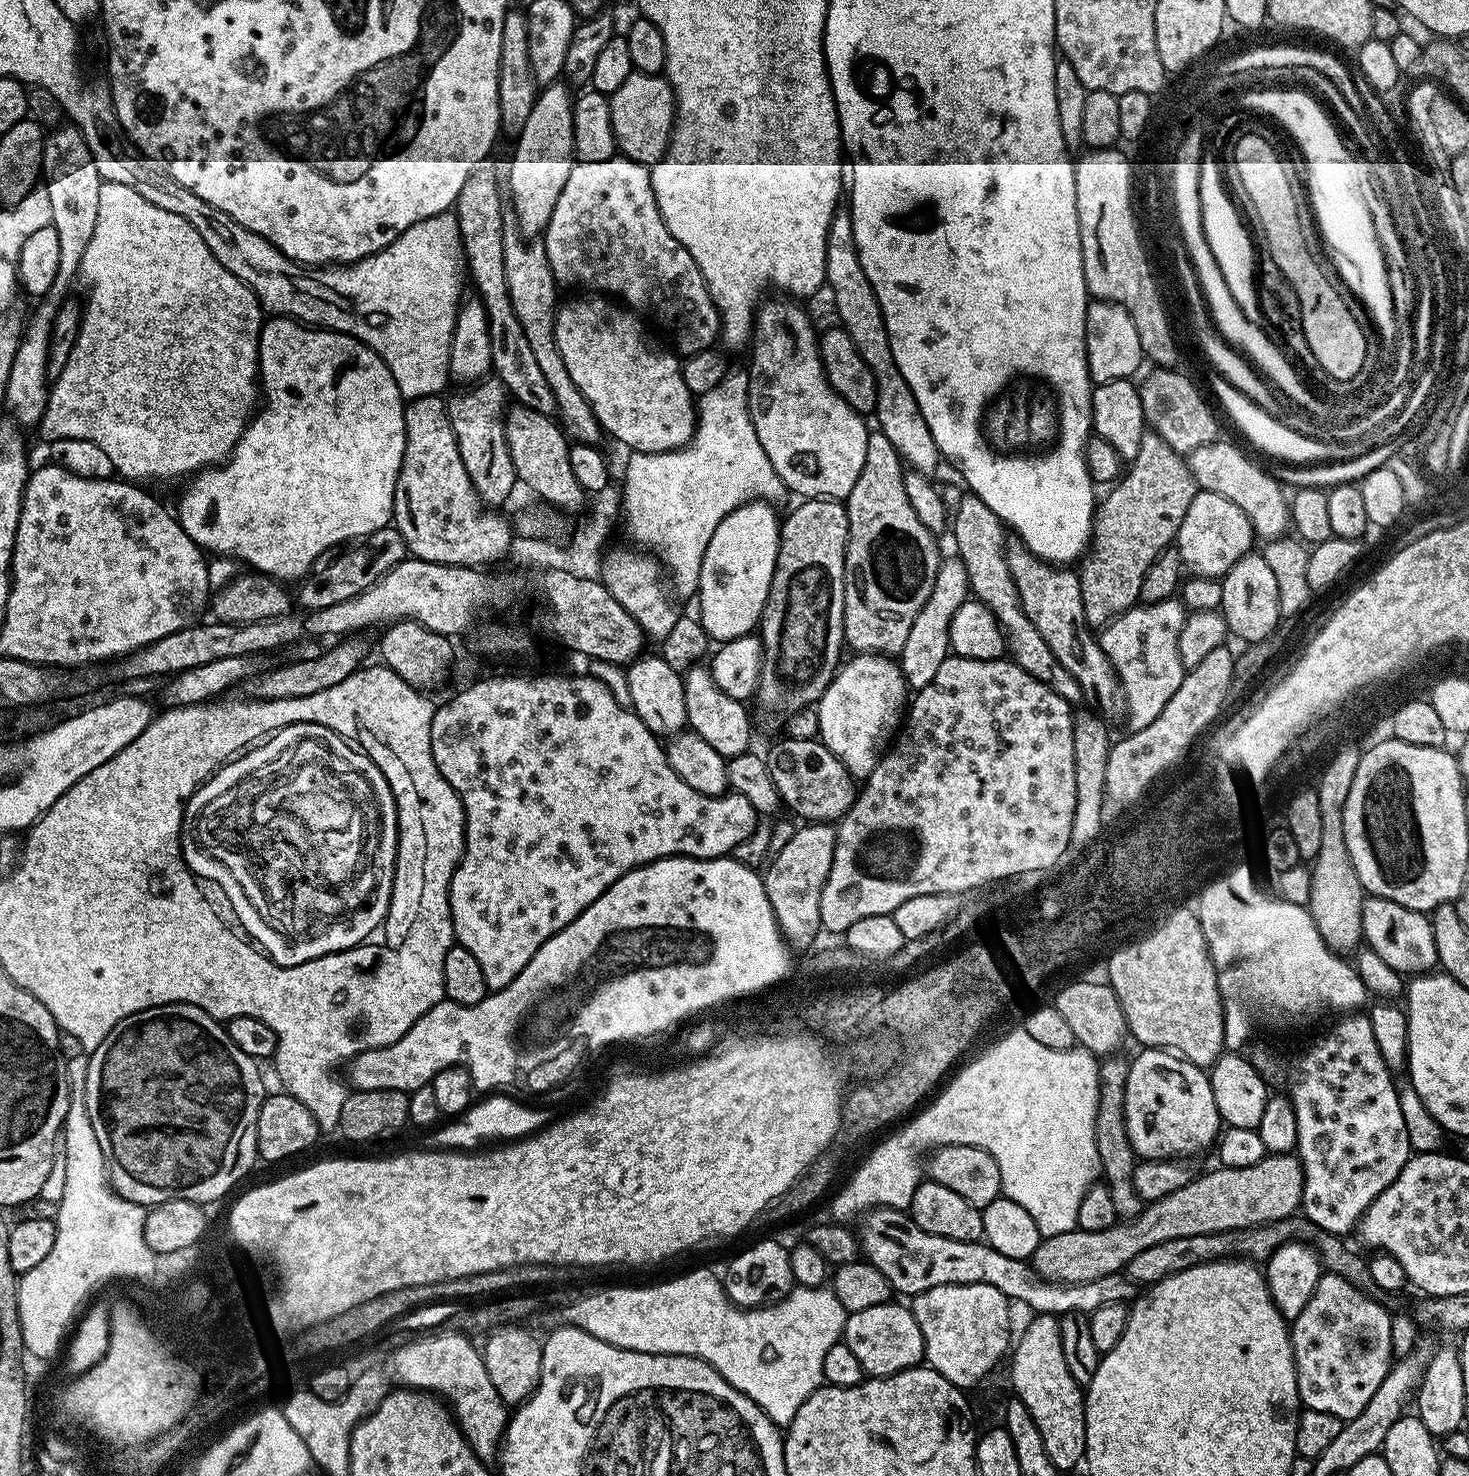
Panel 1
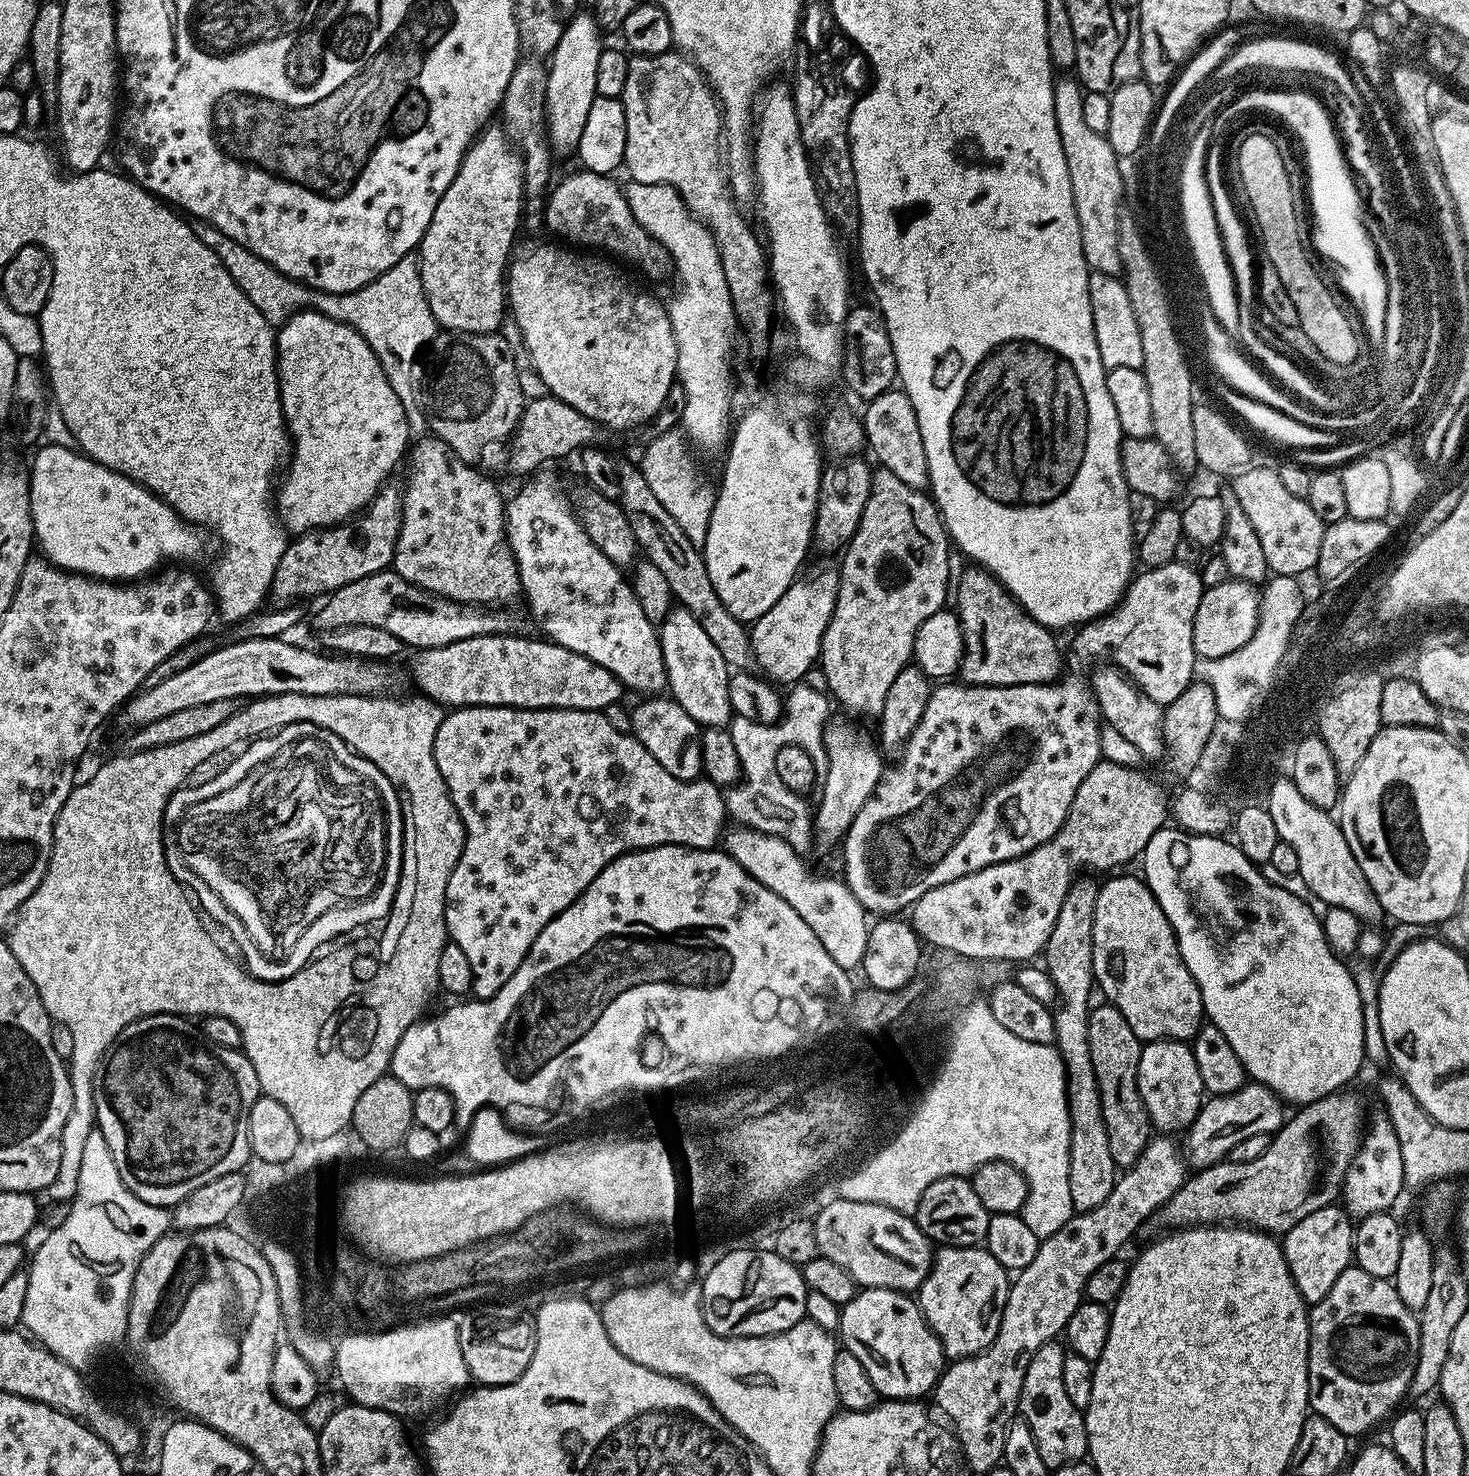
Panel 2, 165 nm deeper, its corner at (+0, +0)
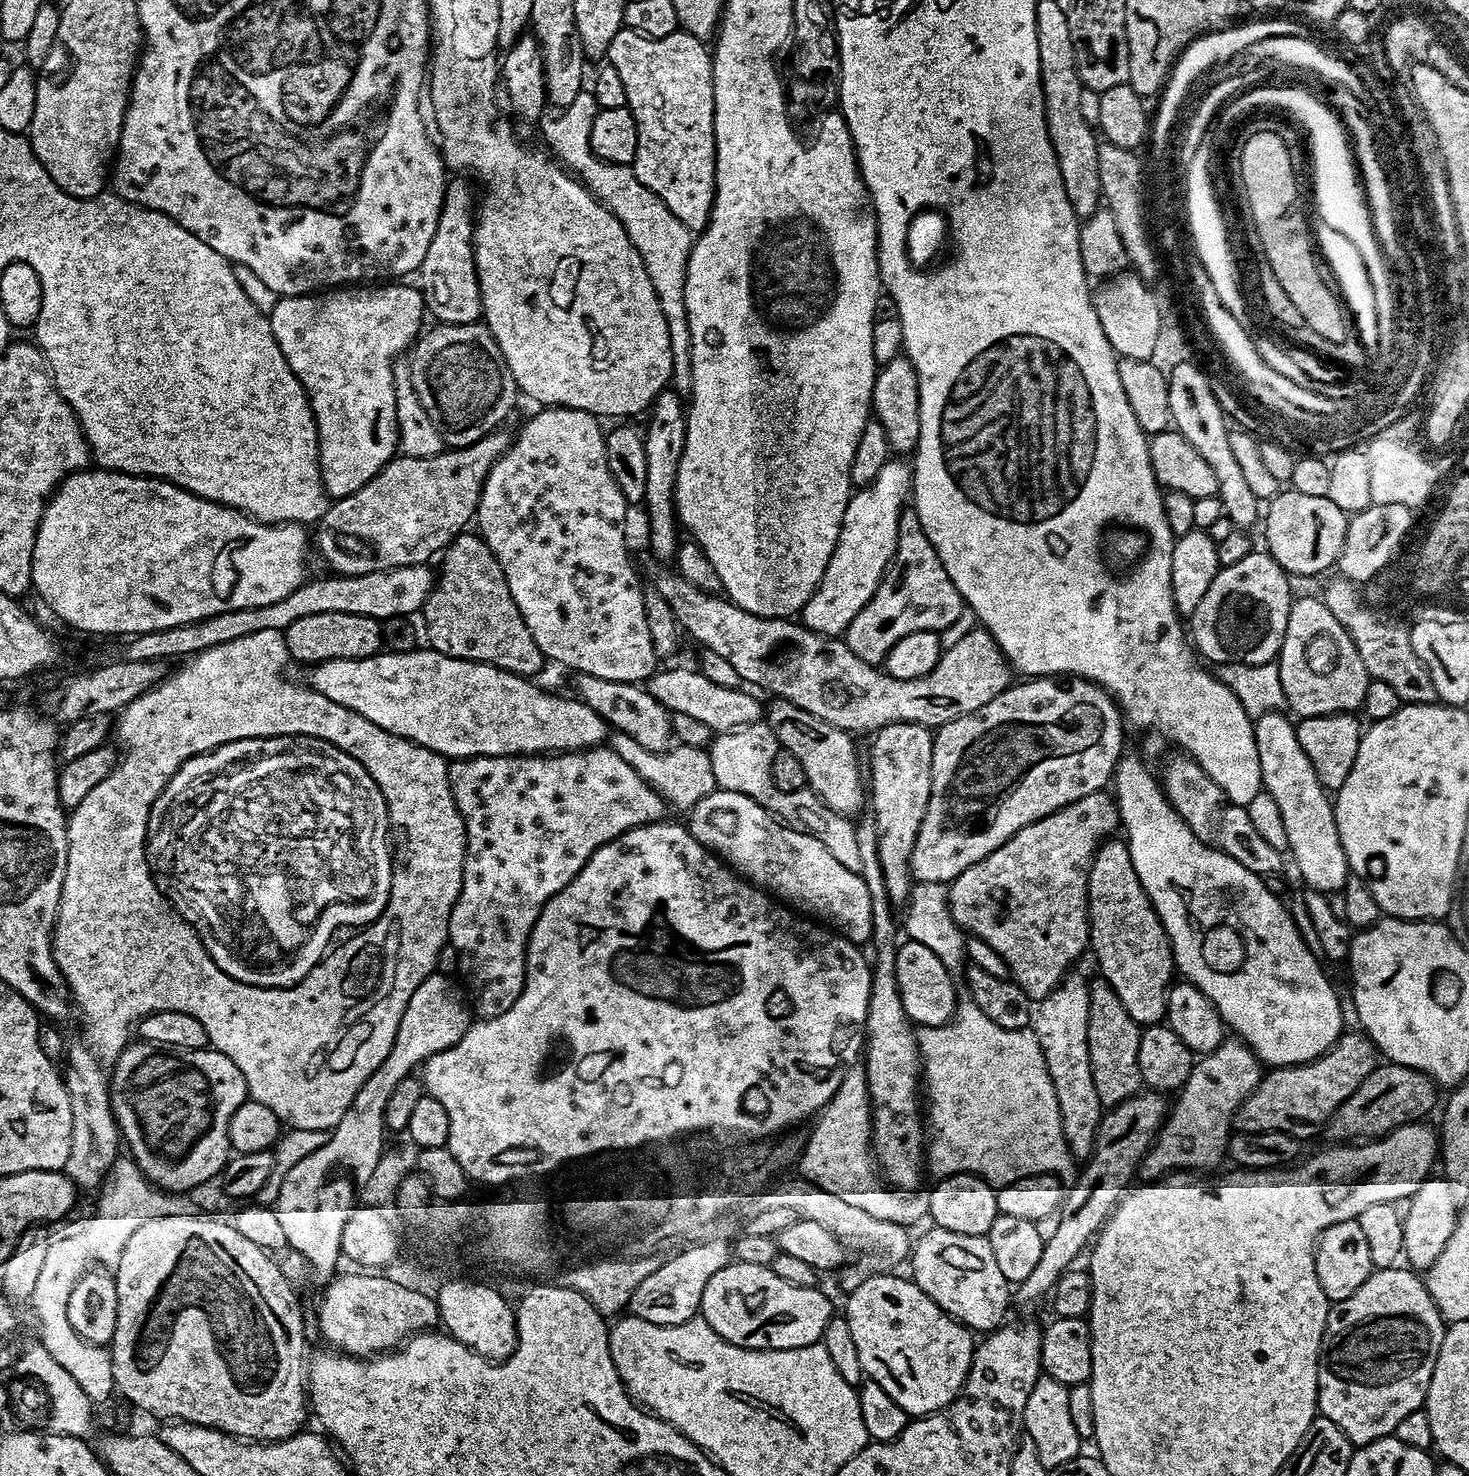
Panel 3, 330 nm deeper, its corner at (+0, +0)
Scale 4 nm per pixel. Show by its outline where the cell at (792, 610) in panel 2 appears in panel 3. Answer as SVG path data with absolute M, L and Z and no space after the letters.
M889 458L886 466L878 470L878 478L874 478L869 484L863 485L859 490L853 491L852 497L848 499L846 514L842 518L842 526L838 534L838 542L834 546L834 554L826 566L826 574L820 585L814 590L814 594L804 607L800 609L798 616L802 624L810 631L819 635L839 637L854 622L858 610L870 602L874 590L878 590L880 581L884 578L884 571L892 562L892 555L896 553L898 542L898 522L901 512L905 511L909 503L912 491L913 465L908 464L904 458Z

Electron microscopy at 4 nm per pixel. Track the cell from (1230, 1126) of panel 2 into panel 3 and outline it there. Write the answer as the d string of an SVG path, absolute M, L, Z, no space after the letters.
M1345 1031L1336 1039L1330 1050L1326 1050L1318 1058L1305 1064L1291 1064L1285 1068L1272 1068L1261 1075L1258 1086L1244 1099L1242 1106L1238 1106L1234 1117L1234 1128L1237 1132L1281 1132L1297 1138L1312 1136L1316 1131L1323 1129L1328 1119L1335 1114L1338 1106L1366 1082L1366 1078L1376 1069L1378 1063L1378 1049L1363 1031Z

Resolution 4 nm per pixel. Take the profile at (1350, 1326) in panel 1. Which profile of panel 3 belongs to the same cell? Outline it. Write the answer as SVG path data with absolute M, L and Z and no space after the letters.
M1404 1266L1373 1270L1370 1278L1366 1278L1366 1282L1362 1282L1350 1298L1337 1300L1328 1309L1326 1326L1320 1339L1316 1403L1319 1415L1330 1418L1330 1422L1346 1434L1353 1446L1393 1435L1398 1422L1402 1422L1406 1414L1425 1407L1446 1321L1432 1301L1427 1283L1415 1275L1419 1276Z

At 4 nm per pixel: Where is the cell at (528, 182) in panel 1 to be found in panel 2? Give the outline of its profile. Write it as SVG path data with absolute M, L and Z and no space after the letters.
M580 10L565 23L562 38L546 64L547 92L545 123L548 125L549 147L557 157L573 155L578 142L582 142L582 130L590 115L590 106L596 101L598 86L598 58L602 51L602 29L591 11Z

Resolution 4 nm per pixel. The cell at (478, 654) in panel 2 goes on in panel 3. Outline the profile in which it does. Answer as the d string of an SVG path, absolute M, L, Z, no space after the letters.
M695 667L692 668L664 668L652 673L646 681L646 687L650 694L654 694L654 698L658 698L658 702L662 702L662 706L666 706L668 711L678 714L687 714L689 718L698 718L698 722L703 722L704 725L710 726L713 733L719 734L729 732L735 728L741 728L747 724L757 723L762 716L762 704L755 700L743 687L727 688L726 686L718 686L717 683L710 682L709 678Z

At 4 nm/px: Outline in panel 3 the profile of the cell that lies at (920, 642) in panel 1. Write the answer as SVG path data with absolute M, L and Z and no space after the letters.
M902 721L876 730L871 737L870 815L876 820L878 858L888 899L896 906L907 901L914 883L911 852L918 838L923 815L926 814L927 802L930 801L933 735L933 729L926 725Z

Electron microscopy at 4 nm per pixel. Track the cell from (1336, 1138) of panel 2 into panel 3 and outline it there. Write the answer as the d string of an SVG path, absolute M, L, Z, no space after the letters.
M1391 1062L1377 1063L1376 1069L1338 1106L1326 1125L1329 1141L1332 1142L1360 1142L1387 1136L1403 1124L1423 1121L1424 1116L1432 1112L1436 1104L1438 1085L1425 1072L1414 1070L1410 1066L1402 1066Z

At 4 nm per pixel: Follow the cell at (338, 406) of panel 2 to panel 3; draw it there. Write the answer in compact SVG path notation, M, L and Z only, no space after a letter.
M388 282L383 286L360 286L355 290L324 290L319 294L309 294L307 296L286 296L277 299L272 304L274 306L272 312L270 311L270 319L274 330L274 338L286 358L290 370L294 370L298 382L302 382L304 392L308 396L308 404L312 408L312 416L316 419L316 433L320 443L320 477L324 483L324 491L328 493L329 497L349 496L354 494L354 490L362 490L362 486L366 486L366 482L370 482L370 478L378 475L388 464L388 461L397 455L396 391L394 390L394 378L392 377L394 367L392 355L395 352L405 351L404 353L407 353L413 347L414 341L422 332L420 323L423 322L424 316L426 317L424 296L421 294L419 287L412 285L411 288L410 285L404 283L408 282Z

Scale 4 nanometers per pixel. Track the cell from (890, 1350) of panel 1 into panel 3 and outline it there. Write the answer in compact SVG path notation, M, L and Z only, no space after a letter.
M868 1274L857 1289L847 1293L846 1299L848 1299L848 1305L842 1308L843 1315L847 1316L850 1322L851 1337L854 1338L854 1343L857 1346L861 1370L867 1379L878 1382L878 1386L882 1386L882 1390L886 1390L886 1394L890 1394L890 1398L894 1398L894 1402L898 1402L898 1406L902 1406L902 1410L908 1413L909 1417L919 1418L921 1416L929 1416L932 1412L942 1410L950 1401L960 1395L962 1386L966 1382L966 1374L970 1370L970 1362L972 1361L972 1349L974 1347L973 1333L965 1328L963 1324L959 1324L958 1321L951 1320L951 1318L918 1287L915 1280L911 1278L905 1278L905 1280L903 1280L900 1276L892 1276L896 1274L874 1275L878 1276Z

